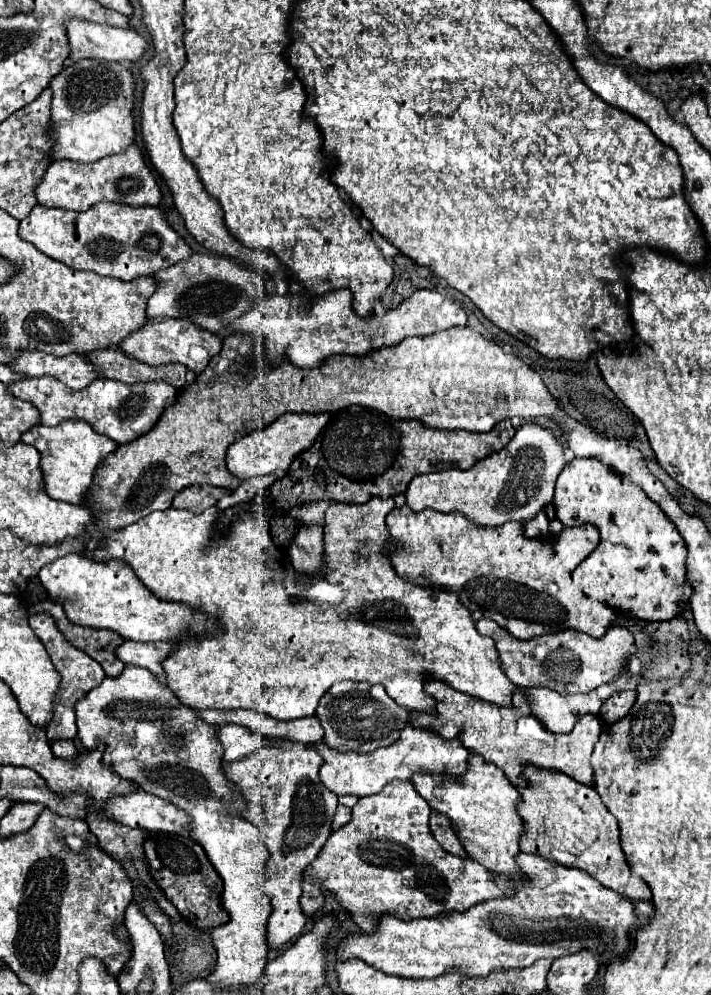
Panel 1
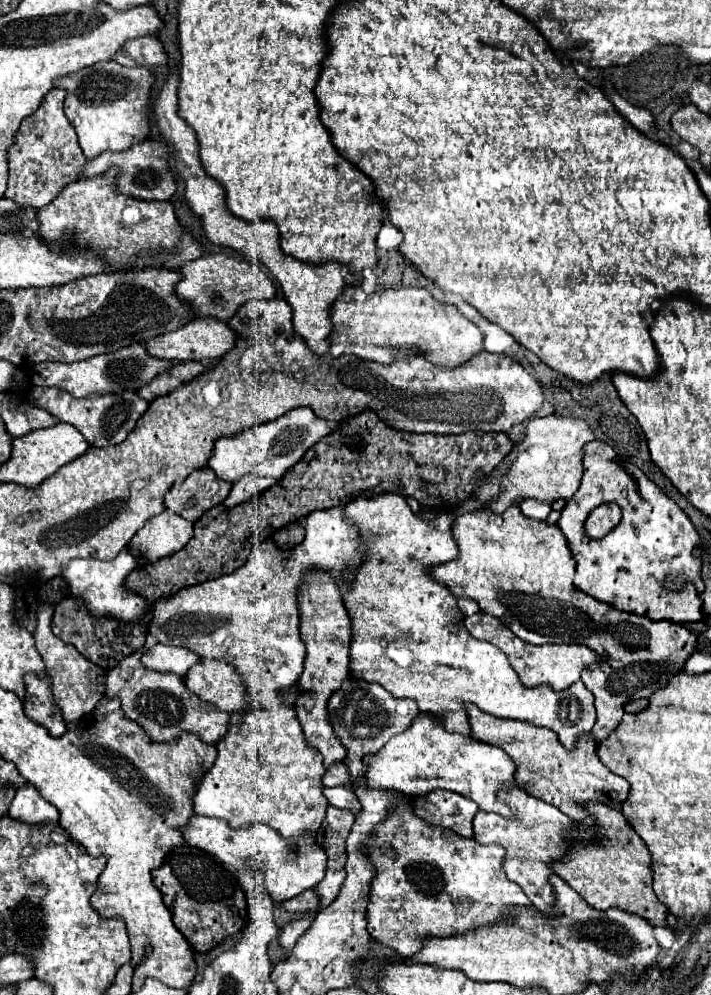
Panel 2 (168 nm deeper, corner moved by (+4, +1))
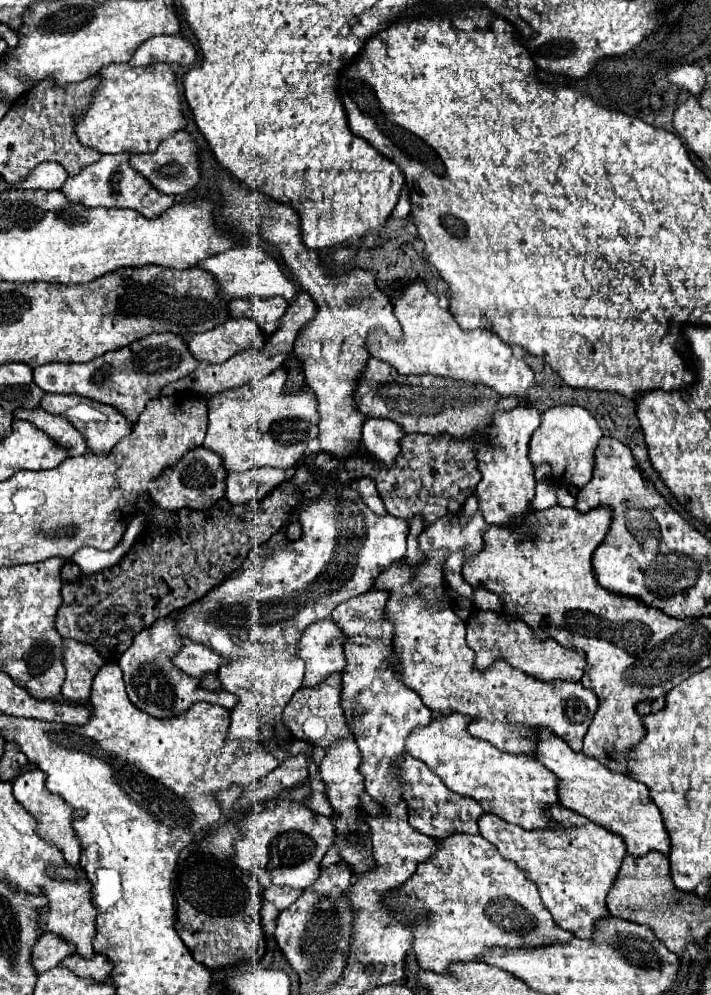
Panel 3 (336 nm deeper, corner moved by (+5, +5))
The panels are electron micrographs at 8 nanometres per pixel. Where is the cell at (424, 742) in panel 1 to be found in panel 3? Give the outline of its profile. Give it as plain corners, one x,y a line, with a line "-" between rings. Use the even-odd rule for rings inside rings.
452,712
448,716
434,716
428,726
412,730
412,734
406,740
406,750
414,758
420,758
452,792
468,794
476,802
480,802
484,812
496,814
510,824
522,826
524,830
554,830
554,828
560,828
560,826
552,826
554,818
550,816
550,806
560,804
560,798
558,798
560,780
556,778
556,774
552,774
544,764
540,764
538,760
534,760
530,756
500,752
490,742
474,738
468,732
470,722
472,722
472,718
466,716
466,714
460,714
460,712

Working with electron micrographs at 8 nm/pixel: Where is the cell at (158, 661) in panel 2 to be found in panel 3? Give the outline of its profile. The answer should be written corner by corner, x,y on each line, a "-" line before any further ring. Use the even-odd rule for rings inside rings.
186,642
184,648
174,656
174,664
188,676
200,678
204,674
216,674
220,666
228,664
228,660
204,644

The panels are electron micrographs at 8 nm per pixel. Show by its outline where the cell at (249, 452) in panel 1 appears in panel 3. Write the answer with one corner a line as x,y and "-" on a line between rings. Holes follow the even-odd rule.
278,366
262,380
240,388
224,390
208,398
208,432
204,446
224,460
228,472
242,472
262,466
294,468
304,456
310,438
318,436
318,402
306,386
286,388
288,368

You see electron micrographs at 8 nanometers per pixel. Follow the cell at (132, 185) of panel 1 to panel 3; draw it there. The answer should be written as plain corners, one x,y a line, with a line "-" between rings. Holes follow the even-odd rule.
180,130
178,134
166,138
154,152
150,154
136,154
132,156
132,168
136,168
144,178
156,186
156,190
178,196
192,190
200,180
200,156
198,156
198,144
186,130

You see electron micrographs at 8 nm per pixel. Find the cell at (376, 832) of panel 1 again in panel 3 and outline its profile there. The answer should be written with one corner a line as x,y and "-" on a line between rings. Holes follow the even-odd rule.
454,834
438,842
438,852
424,864
418,866
412,880
408,880
396,894
388,894
386,904
396,906
400,912
420,912
428,910
430,920
416,922
414,932
414,952
422,970
432,970
436,974
448,974
448,968
456,962
474,962
480,960
492,948
512,950
512,948
536,948
550,946
556,942
570,942
572,932
554,924
550,912
542,904
536,886
518,870
512,862
500,856
496,846
486,838
472,834

